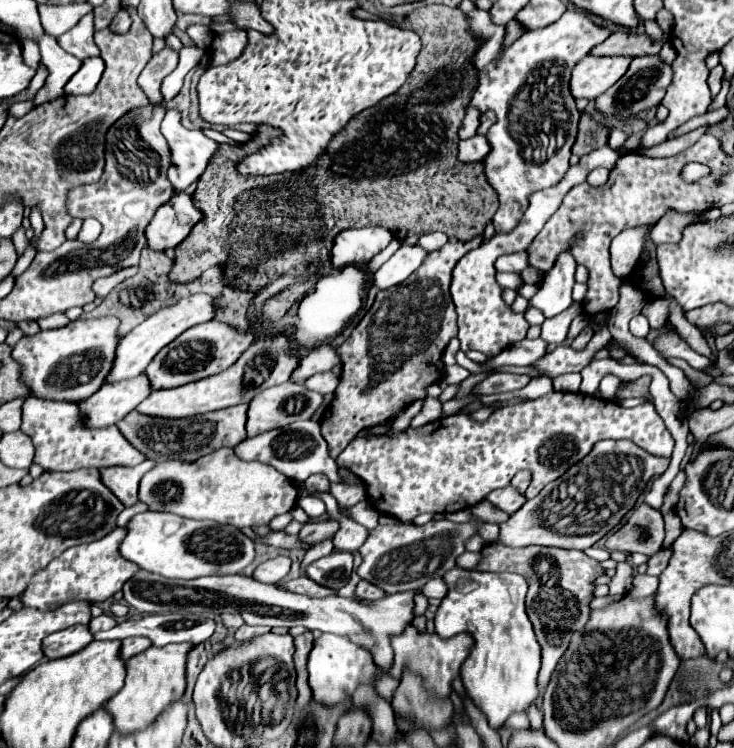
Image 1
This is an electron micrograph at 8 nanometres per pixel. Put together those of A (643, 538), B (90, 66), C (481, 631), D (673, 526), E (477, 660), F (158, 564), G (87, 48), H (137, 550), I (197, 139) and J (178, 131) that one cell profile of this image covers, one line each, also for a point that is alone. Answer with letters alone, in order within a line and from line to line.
A
B
C E
D
F H
G
I J

